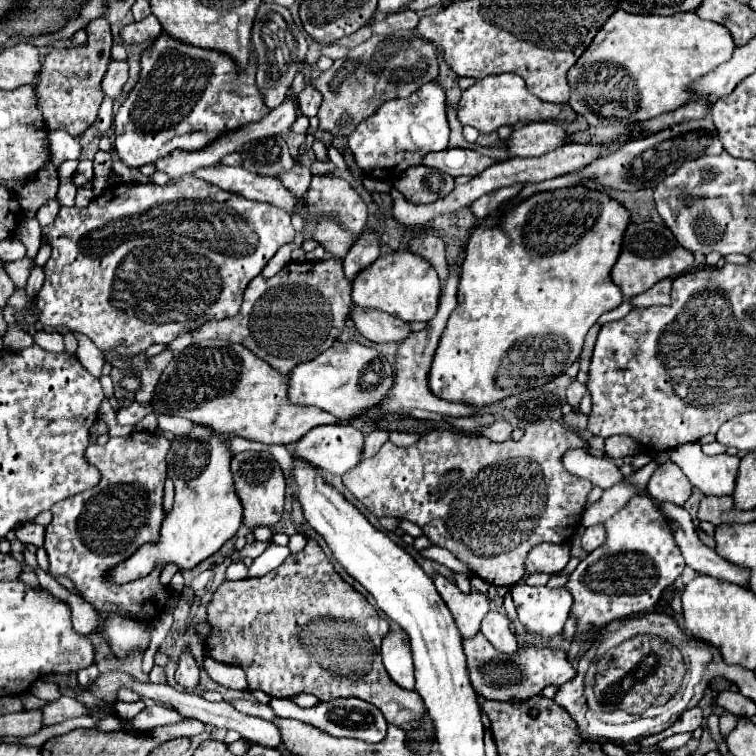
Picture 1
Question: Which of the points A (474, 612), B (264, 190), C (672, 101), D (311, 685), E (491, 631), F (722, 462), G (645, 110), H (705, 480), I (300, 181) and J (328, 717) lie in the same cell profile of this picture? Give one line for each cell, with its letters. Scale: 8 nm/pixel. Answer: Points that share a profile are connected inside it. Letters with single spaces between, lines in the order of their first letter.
A
B
C G
D
E
F H
I
J

